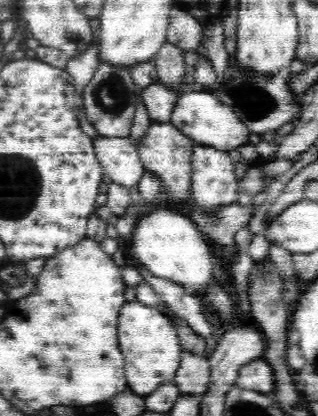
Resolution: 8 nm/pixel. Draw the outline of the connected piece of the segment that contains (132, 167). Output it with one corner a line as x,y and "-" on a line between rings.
99,134
93,138
92,144
108,182
128,188
138,184
146,169
129,137
103,137

